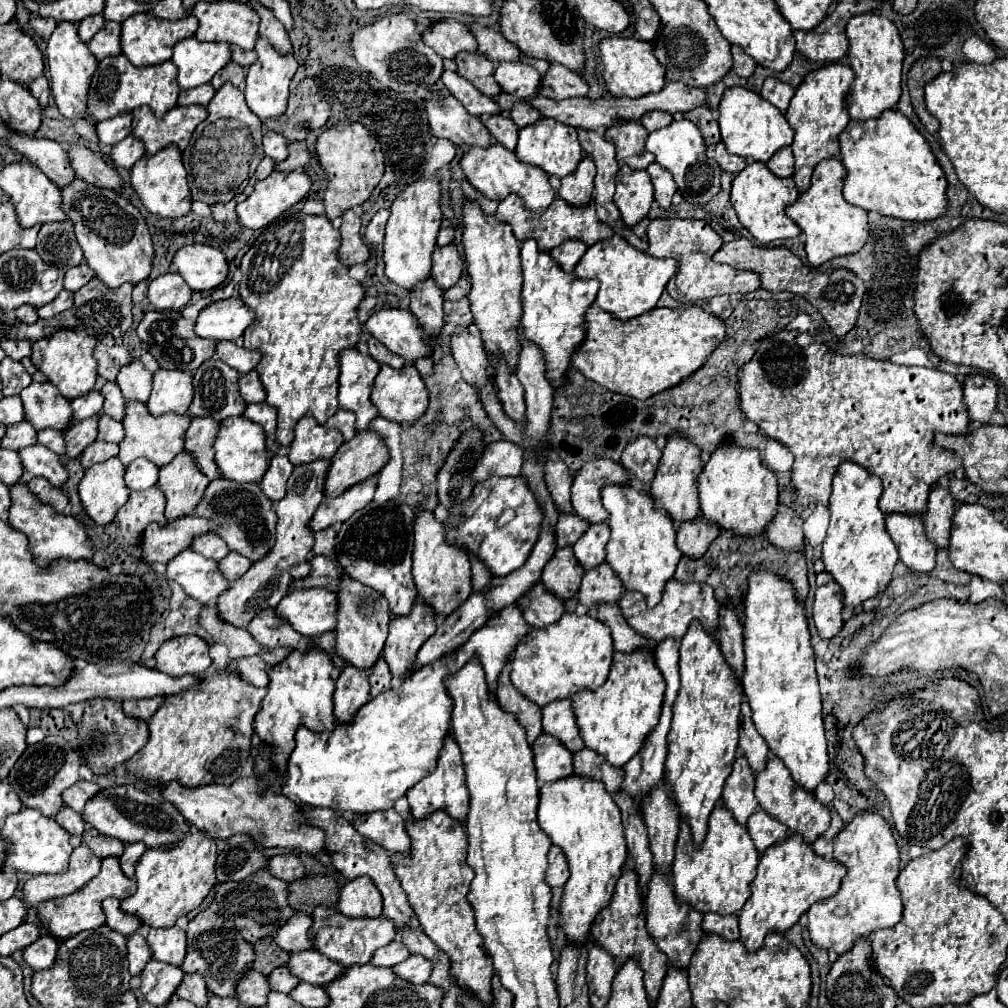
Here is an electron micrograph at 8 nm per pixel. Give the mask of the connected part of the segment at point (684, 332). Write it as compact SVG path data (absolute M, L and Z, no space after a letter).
M593 304L593 308L587 308L585 326L587 336L573 352L571 368L611 392L627 394L637 400L647 400L657 392L673 388L693 374L725 336L723 320L699 306L679 310L653 308L643 316L623 322Z

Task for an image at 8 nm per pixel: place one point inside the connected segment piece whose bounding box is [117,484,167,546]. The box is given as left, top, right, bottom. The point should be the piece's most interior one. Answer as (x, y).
(142, 508)

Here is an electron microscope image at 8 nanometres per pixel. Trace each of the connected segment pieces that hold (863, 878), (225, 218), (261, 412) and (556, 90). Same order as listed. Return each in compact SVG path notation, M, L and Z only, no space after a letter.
M867 812L857 814L849 824L843 826L843 830L837 834L835 840L837 842L833 846L833 858L839 860L847 868L847 874L841 880L839 894L831 896L823 902L817 902L809 908L807 930L809 930L811 942L817 948L835 950L841 956L843 952L849 952L861 936L867 936L879 928L895 926L901 920L903 904L901 904L901 894L895 888L895 878L899 874L899 850L897 850L897 844L895 844L895 838L891 834L889 824L883 822L883 818L879 814L867 814Z
M241 194L241 196L235 196L231 202L225 202L225 204L213 204L213 206L211 206L213 218L219 220L219 222L231 222L231 220L235 220L235 218L237 218L235 206L237 206L237 202L241 202L241 200L245 200L243 194Z
M265 402L261 404L247 404L247 410L243 412L245 418L249 418L251 422L257 422L263 426L265 430L265 438L267 438L267 450L277 454L279 446L275 444L275 426L277 426L277 410Z
M549 62L545 76L541 76L537 94L553 98L553 100L565 100L565 98L573 98L573 96L585 96L587 84L583 82L583 78L577 72L569 70L567 66Z

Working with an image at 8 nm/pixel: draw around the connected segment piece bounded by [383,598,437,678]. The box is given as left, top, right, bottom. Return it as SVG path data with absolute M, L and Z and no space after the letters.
M417 598L407 616L393 616L389 624L383 658L393 678L403 678L411 668L423 642L435 632L435 612L423 598Z

